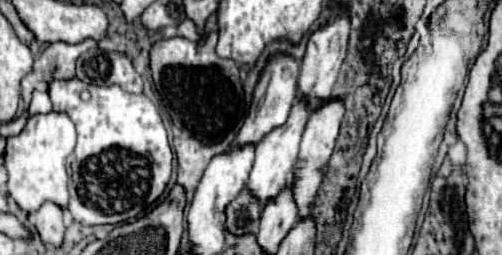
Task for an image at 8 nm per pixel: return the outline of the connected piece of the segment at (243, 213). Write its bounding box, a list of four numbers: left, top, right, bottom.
[225,185,263,237]

